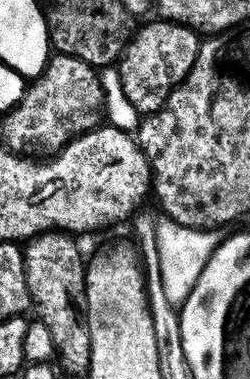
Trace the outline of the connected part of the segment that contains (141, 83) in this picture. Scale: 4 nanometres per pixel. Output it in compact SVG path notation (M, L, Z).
M156 22L147 24L142 32L140 30L136 34L133 42L129 44L129 47L119 60L119 68L121 67L120 94L125 95L127 101L131 101L131 105L135 107L142 117L148 117L165 108L165 102L180 87L182 81L189 76L191 69L195 69L195 61L199 57L203 42L202 36L198 32L192 31L190 27L185 26L184 23Z

